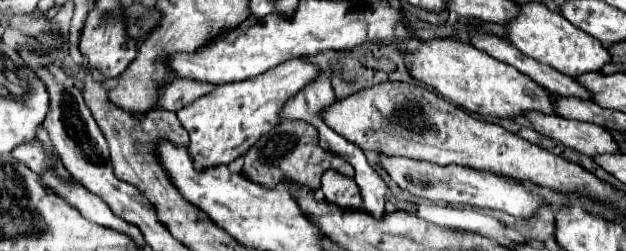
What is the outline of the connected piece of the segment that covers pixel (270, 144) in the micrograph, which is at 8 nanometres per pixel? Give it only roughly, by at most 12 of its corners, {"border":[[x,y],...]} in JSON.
{"border":[[280,121],[246,151],[248,179],[314,191],[326,169],[354,175],[320,149],[306,121]]}

